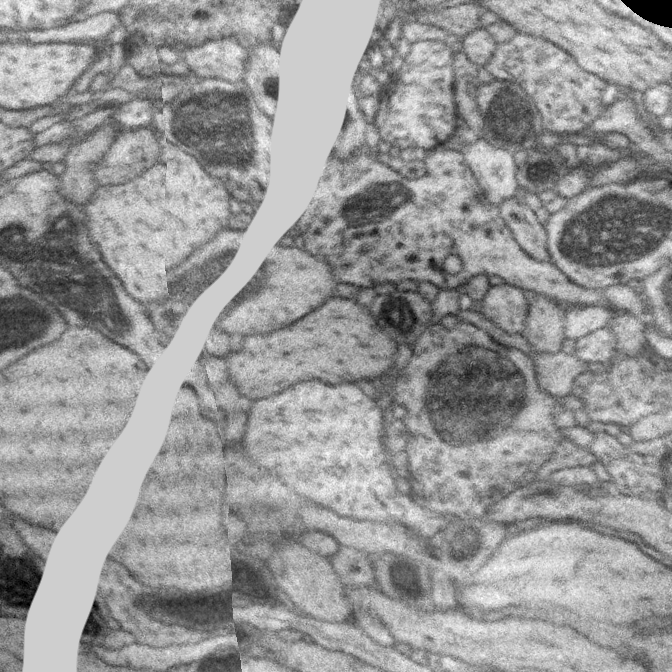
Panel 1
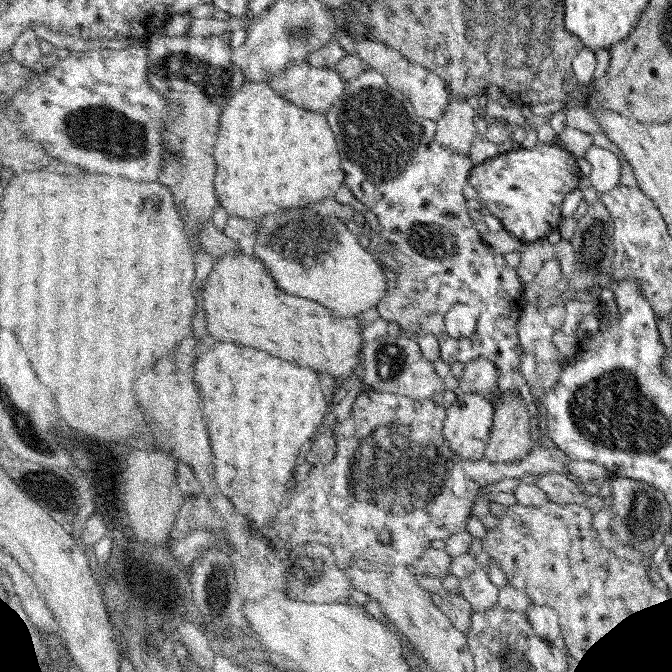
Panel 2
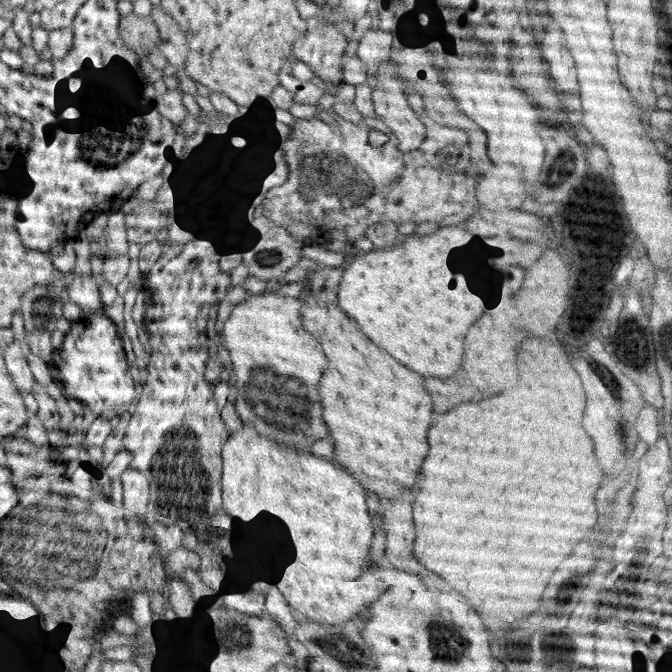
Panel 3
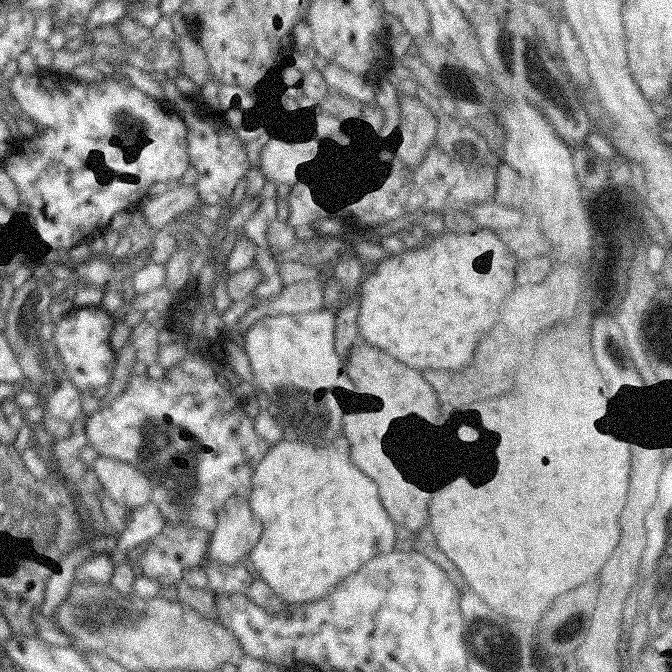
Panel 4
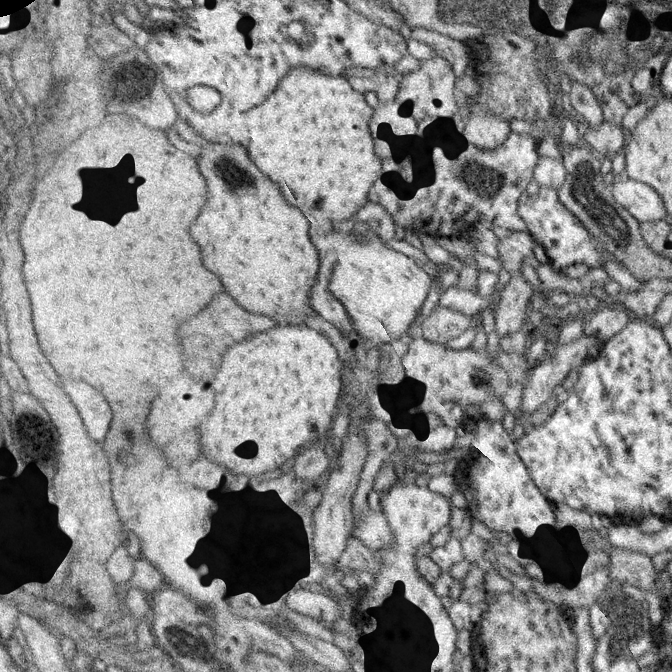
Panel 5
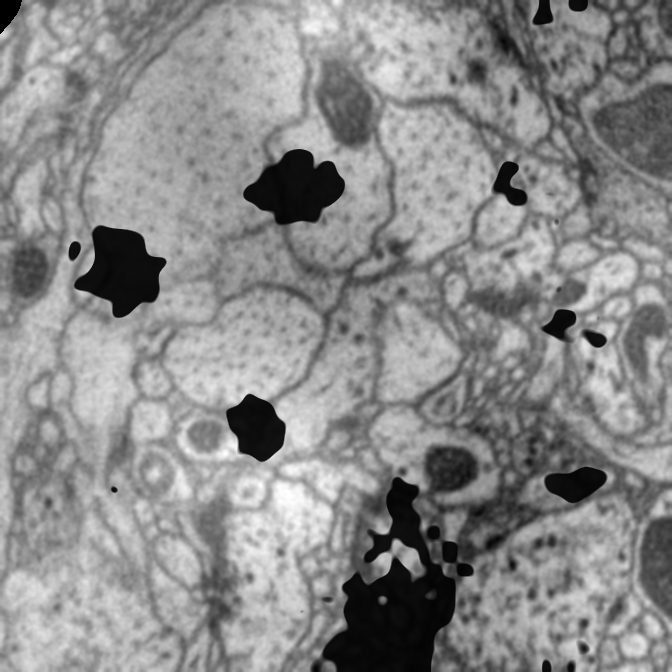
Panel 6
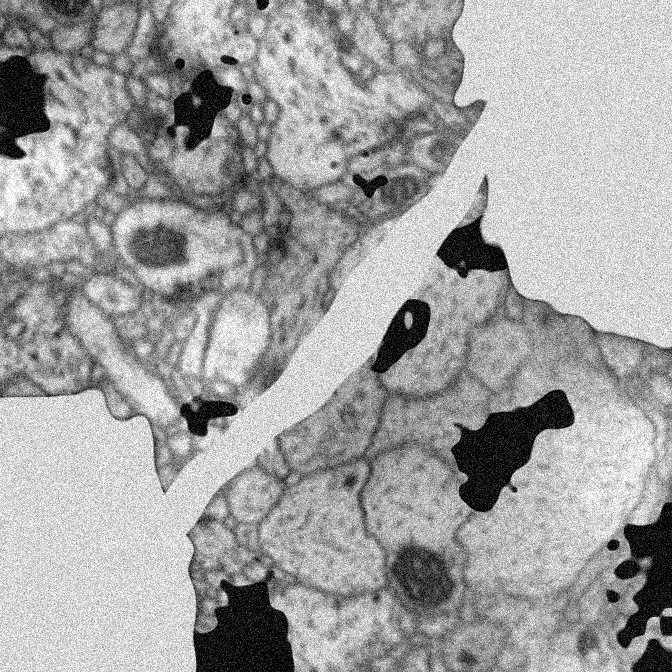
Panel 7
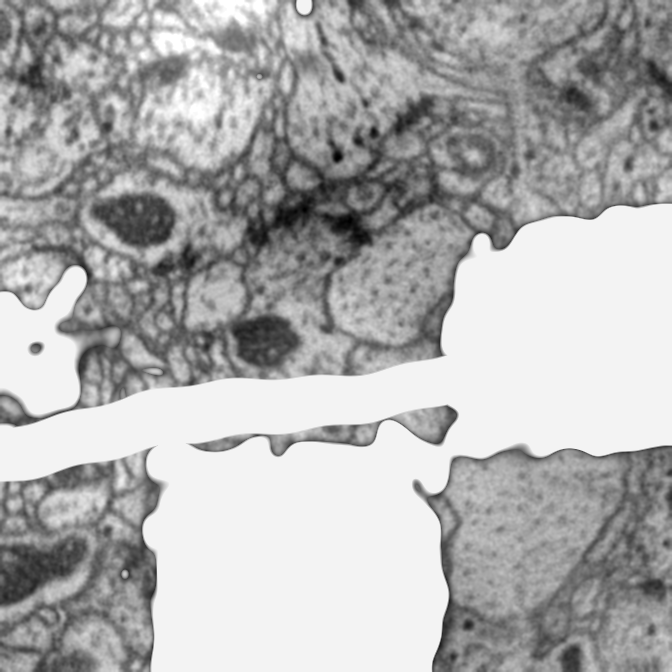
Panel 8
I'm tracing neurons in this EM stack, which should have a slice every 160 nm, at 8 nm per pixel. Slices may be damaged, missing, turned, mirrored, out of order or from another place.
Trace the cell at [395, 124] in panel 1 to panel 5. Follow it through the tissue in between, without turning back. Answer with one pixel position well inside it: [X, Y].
[566, 241]

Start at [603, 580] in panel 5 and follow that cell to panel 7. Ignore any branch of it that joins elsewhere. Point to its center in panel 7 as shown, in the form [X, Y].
[70, 39]

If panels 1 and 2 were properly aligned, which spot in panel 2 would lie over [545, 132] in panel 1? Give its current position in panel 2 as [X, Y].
[607, 291]

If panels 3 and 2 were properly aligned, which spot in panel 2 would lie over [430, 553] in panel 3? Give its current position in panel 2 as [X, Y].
[143, 203]

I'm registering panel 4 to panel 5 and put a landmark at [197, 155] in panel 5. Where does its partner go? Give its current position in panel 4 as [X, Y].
[438, 551]

